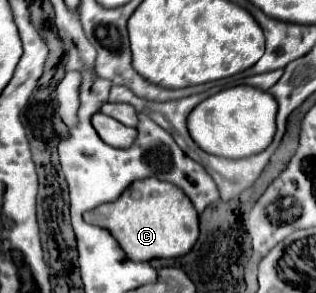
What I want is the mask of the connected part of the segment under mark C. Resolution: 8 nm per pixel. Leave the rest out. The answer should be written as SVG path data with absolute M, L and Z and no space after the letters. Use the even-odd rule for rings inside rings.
M157 178L133 182L115 202L85 212L83 220L111 232L121 250L135 262L183 256L193 248L199 236L199 216L191 200L177 186Z

